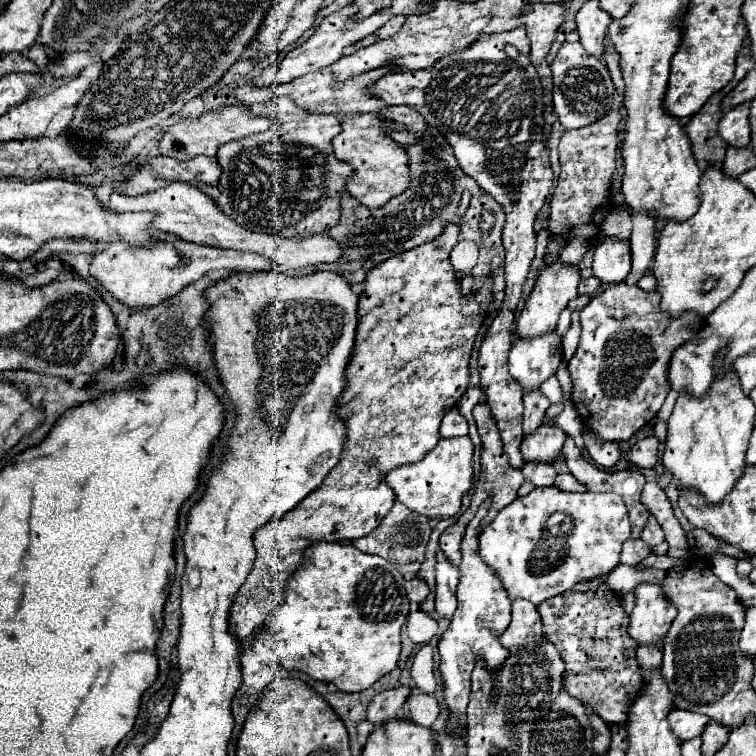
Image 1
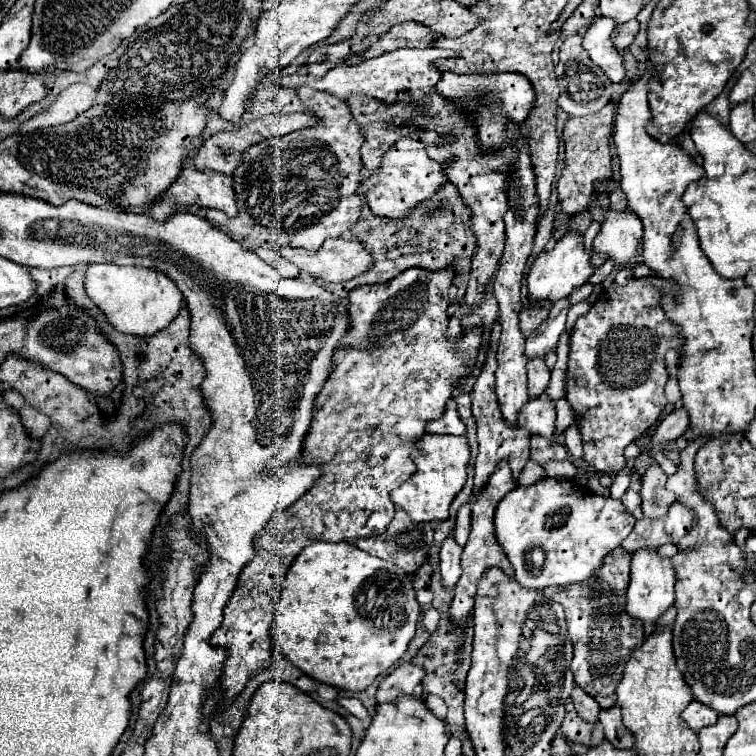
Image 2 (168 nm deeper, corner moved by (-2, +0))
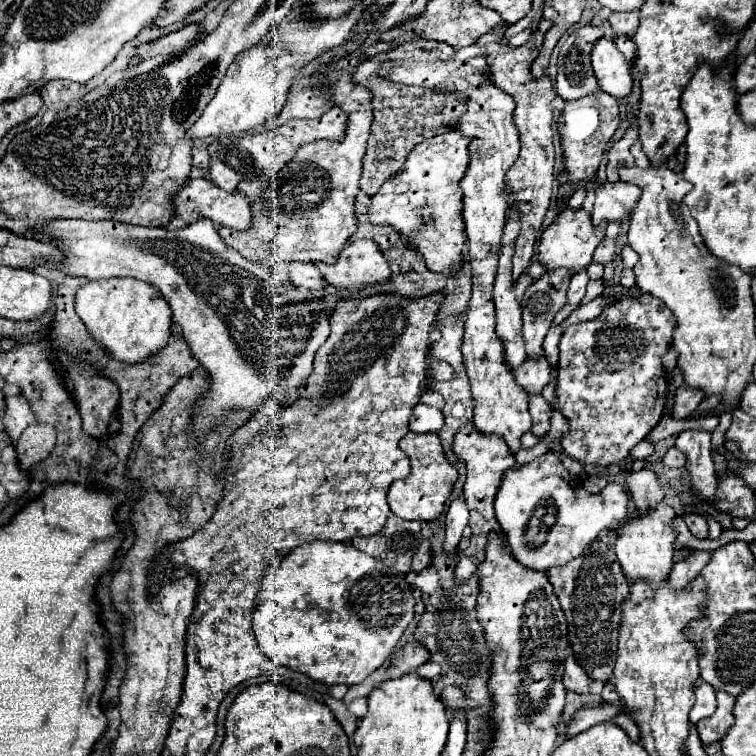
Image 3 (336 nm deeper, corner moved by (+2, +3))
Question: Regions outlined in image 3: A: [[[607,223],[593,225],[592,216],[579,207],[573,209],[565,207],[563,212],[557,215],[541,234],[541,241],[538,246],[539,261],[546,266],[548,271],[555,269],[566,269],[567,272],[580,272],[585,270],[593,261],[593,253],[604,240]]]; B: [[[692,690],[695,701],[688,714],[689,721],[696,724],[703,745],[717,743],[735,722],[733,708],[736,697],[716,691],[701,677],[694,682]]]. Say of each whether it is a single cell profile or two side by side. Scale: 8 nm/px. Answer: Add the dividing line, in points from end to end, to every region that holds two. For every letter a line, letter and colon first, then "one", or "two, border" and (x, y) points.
A: one
B: two, border (716, 691), (716, 705), (712, 713), (702, 717), (695, 723)

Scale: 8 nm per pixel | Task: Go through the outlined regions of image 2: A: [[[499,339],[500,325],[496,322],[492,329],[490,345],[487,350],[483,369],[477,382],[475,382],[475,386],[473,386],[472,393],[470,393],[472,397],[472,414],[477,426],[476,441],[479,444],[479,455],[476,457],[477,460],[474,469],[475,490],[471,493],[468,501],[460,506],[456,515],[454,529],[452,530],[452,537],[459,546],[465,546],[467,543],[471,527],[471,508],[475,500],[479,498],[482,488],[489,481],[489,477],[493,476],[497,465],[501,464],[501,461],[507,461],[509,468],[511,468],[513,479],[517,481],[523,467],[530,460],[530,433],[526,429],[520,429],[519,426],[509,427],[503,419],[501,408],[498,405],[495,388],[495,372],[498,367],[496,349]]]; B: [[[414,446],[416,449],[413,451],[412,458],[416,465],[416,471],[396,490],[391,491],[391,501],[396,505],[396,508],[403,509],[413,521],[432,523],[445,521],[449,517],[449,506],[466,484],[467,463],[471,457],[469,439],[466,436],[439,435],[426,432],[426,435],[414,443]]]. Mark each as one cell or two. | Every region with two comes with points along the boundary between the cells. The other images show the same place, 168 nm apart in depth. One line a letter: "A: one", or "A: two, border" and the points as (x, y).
A: one
B: one

